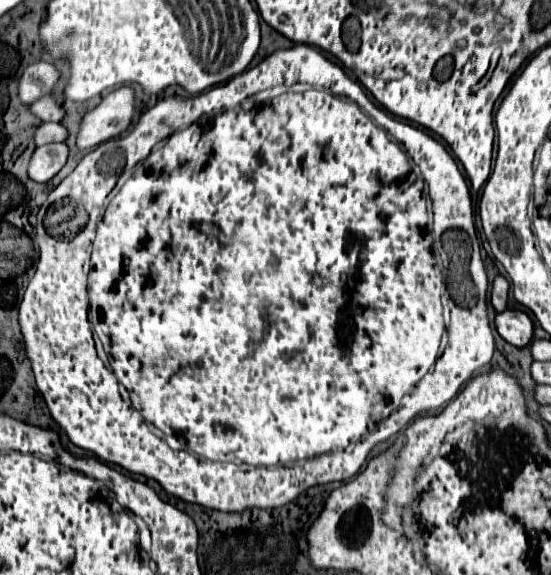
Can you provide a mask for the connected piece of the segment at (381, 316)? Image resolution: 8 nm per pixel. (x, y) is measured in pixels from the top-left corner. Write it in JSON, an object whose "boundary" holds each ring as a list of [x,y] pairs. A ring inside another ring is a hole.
{"boundary":[[[295,45],[291,49],[279,49],[275,53],[271,53],[269,57],[265,57],[257,67],[253,69],[247,69],[230,79],[229,83],[225,85],[219,85],[207,93],[201,93],[197,97],[189,97],[189,99],[163,99],[159,101],[153,109],[149,109],[147,113],[141,115],[139,123],[133,127],[133,131],[129,131],[127,135],[123,137],[117,137],[117,139],[111,139],[107,143],[101,143],[95,151],[91,151],[89,155],[85,155],[81,159],[81,163],[75,167],[75,173],[71,173],[69,177],[65,177],[61,181],[61,187],[67,187],[67,185],[79,185],[83,187],[83,191],[75,189],[69,197],[73,199],[73,203],[81,203],[81,207],[85,207],[85,223],[37,223],[37,235],[35,235],[35,243],[37,243],[37,249],[39,249],[39,261],[37,261],[37,271],[33,275],[33,279],[29,281],[27,289],[25,289],[25,295],[23,295],[23,301],[21,301],[21,309],[19,309],[19,323],[21,323],[21,331],[23,331],[23,337],[25,337],[25,347],[27,347],[27,357],[31,359],[31,365],[33,365],[33,373],[35,373],[35,379],[37,379],[37,387],[39,391],[43,393],[45,397],[45,403],[53,415],[53,419],[61,425],[61,429],[69,435],[69,439],[77,445],[77,447],[83,447],[87,451],[93,451],[101,461],[105,463],[115,463],[115,465],[121,465],[123,469],[131,471],[131,473],[139,473],[139,475],[145,475],[149,479],[155,479],[169,495],[177,497],[177,499],[183,499],[187,503],[197,503],[197,505],[203,505],[207,509],[215,509],[215,511],[227,511],[227,513],[243,513],[245,509],[273,509],[273,507],[281,507],[281,505],[287,505],[291,503],[297,495],[301,495],[305,489],[309,487],[315,487],[315,485],[325,485],[325,483],[333,483],[333,481],[347,481],[351,479],[353,475],[359,473],[361,465],[365,463],[369,451],[381,443],[381,441],[387,441],[391,435],[399,433],[403,427],[407,427],[417,415],[425,413],[425,411],[435,411],[443,405],[447,405],[461,389],[463,383],[467,383],[473,373],[479,369],[479,367],[485,367],[491,357],[493,357],[493,351],[495,351],[495,339],[493,339],[493,333],[491,333],[491,327],[489,327],[489,315],[487,315],[487,287],[489,287],[489,279],[487,279],[487,273],[485,273],[485,265],[483,265],[483,259],[481,259],[481,253],[479,253],[479,239],[477,239],[477,233],[475,233],[475,223],[473,223],[473,207],[471,207],[471,195],[469,195],[469,187],[465,183],[465,179],[461,177],[461,171],[457,167],[457,163],[453,161],[453,157],[445,151],[445,147],[441,143],[437,143],[431,135],[427,135],[425,131],[405,123],[405,121],[399,121],[397,117],[385,113],[383,109],[379,109],[377,105],[373,105],[367,95],[363,93],[363,89],[359,87],[359,83],[351,81],[341,67],[337,67],[335,63],[327,61],[323,57],[321,50],[310,45]],[[167,139],[165,147],[159,149],[159,151],[151,151],[159,141]],[[409,157],[417,163],[417,169],[419,173],[415,173],[415,169],[411,167],[409,163]],[[127,169],[135,169],[133,177],[125,183],[125,187],[121,187],[121,191],[113,197],[113,199],[107,199],[109,193],[115,189],[117,181],[119,181],[119,175]],[[423,183],[429,187],[429,197],[433,201],[433,213],[435,213],[435,221],[433,221],[433,231],[427,229],[427,205],[425,205],[425,199],[423,199]],[[95,235],[95,241],[93,241],[93,253],[91,253],[91,271],[89,271],[89,301],[87,301],[87,275],[83,271],[83,265],[89,257],[89,251],[91,251],[91,239]],[[435,239],[441,239],[441,247],[445,251],[445,257],[447,257],[447,265],[445,265],[445,271],[449,271],[449,267],[461,267],[461,271],[453,271],[453,275],[447,275],[445,273],[445,279],[441,275],[441,267],[437,263],[437,257],[435,257],[435,251],[433,251],[433,245],[429,245],[429,241],[435,241]],[[93,333],[99,337],[99,341],[103,343],[103,349],[107,353],[107,359],[109,359],[109,365],[113,369],[113,375],[105,365],[103,361],[97,357],[97,351],[95,351],[95,343],[93,343]],[[443,333],[448,335],[447,347],[445,351],[440,353],[440,343]],[[433,366],[431,371],[431,377],[423,377],[425,371],[429,371],[429,367]],[[121,385],[125,385],[125,389],[129,391],[129,397],[131,399],[125,399],[121,395]],[[395,401],[399,405],[397,411],[393,411],[389,415],[389,403],[395,405]]]}

